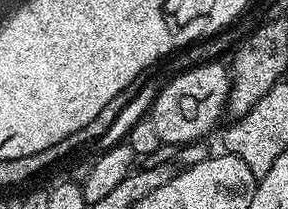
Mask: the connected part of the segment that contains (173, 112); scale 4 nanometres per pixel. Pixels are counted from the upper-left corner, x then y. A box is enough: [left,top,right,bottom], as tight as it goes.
[151,60,231,148]

